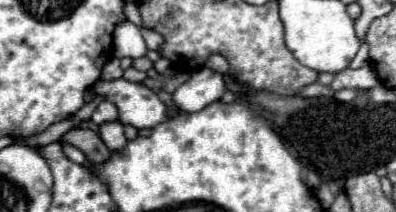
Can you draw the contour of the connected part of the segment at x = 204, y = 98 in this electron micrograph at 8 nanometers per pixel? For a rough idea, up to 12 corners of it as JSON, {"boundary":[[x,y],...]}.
{"boundary":[[203,66],[171,94],[195,114],[225,92],[223,76]]}

